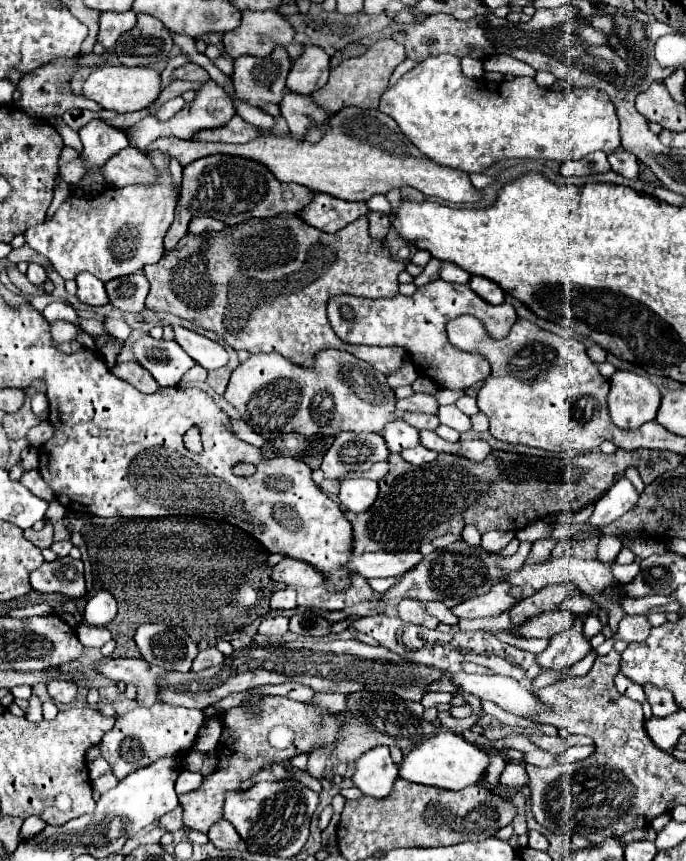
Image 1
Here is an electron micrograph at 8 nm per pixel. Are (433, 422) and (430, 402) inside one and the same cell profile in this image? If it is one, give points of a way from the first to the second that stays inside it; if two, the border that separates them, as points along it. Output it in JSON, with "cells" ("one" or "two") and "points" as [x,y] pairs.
{"cells":"two","points":[[399,413],[405,413],[406,411],[409,411],[437,415]]}

